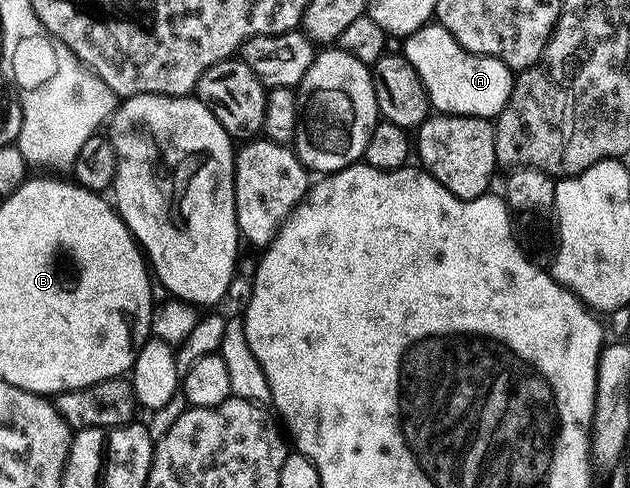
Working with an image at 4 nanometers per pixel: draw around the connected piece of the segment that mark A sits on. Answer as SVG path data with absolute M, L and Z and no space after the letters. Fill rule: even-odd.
M424 24L417 32L404 37L403 55L419 74L429 95L429 103L438 113L455 116L483 116L496 118L505 109L513 93L514 73L494 56L480 56L469 52L443 25Z

